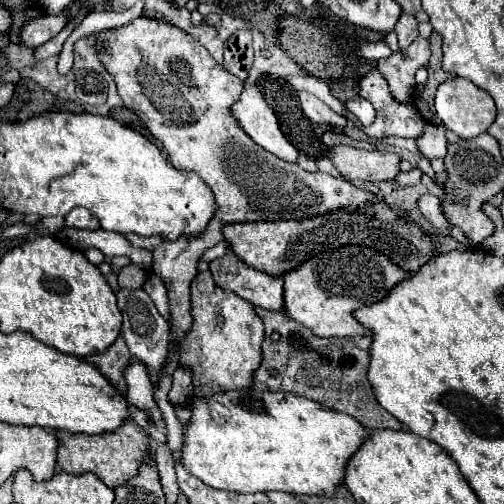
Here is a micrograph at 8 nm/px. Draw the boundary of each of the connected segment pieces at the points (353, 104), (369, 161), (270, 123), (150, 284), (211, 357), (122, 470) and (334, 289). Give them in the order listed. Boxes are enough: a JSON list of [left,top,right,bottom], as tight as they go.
[[346,96,376,126],[332,146,400,182],[232,84,298,162],[143,274,169,320],[180,270,264,398],[58,422,150,488],[284,246,406,336]]

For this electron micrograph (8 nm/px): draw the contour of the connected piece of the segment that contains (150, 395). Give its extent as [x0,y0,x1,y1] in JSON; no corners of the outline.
[126,358,162,424]

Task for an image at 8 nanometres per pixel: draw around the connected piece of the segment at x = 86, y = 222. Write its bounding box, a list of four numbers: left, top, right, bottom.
[66,208,100,230]

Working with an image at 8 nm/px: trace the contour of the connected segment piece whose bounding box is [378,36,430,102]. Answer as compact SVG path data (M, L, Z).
M418 36L408 48L392 54L378 62L378 72L388 82L390 94L402 102L408 100L414 92L414 74L418 68L426 66L430 60L430 46L428 40Z

